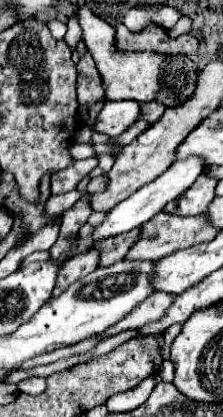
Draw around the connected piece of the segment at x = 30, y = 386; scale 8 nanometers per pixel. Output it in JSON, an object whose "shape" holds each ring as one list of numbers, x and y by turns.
{"shape":[[32,376,32,378,18,382,18,390,26,392,26,394,40,394,40,392,44,392,44,386,46,386,46,380,38,378,38,376]]}

